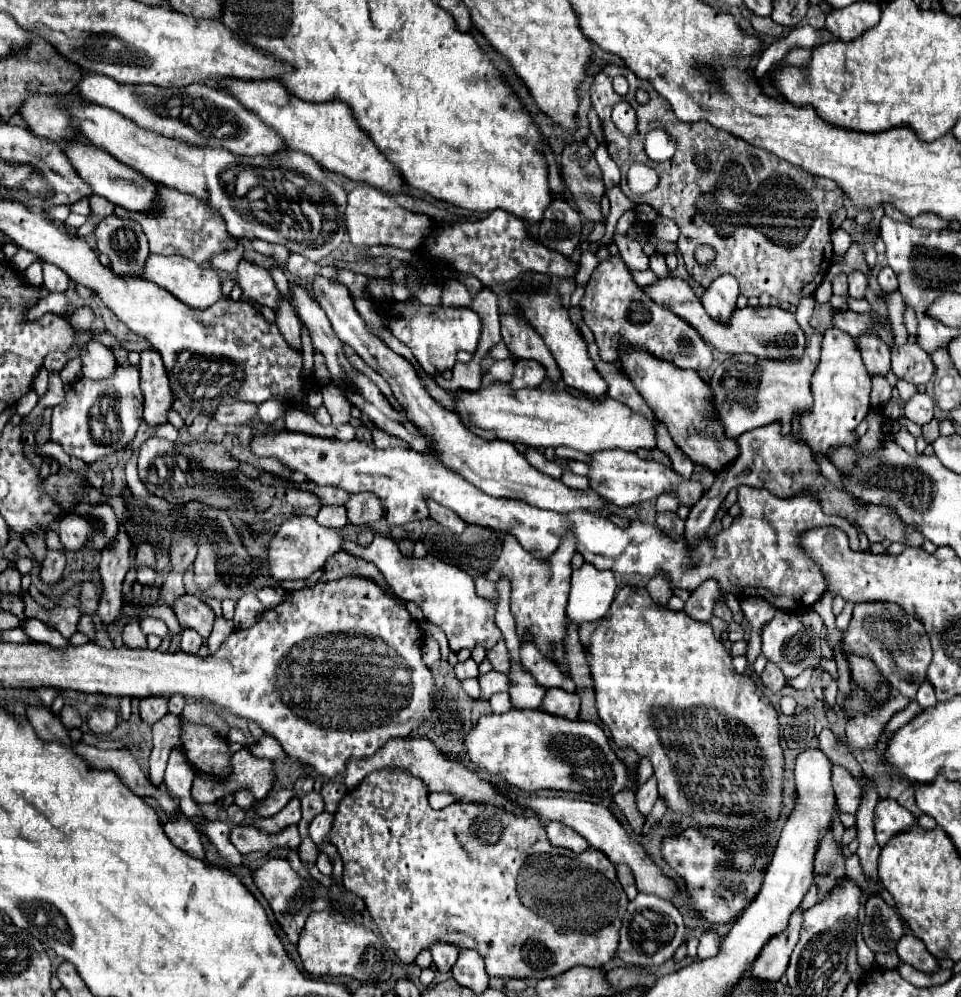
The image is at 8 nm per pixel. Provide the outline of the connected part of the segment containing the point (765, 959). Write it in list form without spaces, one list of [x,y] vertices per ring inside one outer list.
[[[797,907],[795,913],[791,915],[791,921],[787,925],[787,929],[775,937],[771,937],[771,941],[767,941],[767,945],[761,949],[759,957],[753,963],[753,975],[759,979],[767,979],[767,981],[779,981],[779,977],[785,973],[791,951],[795,949],[797,941],[799,941],[799,933],[803,927],[803,909]]]

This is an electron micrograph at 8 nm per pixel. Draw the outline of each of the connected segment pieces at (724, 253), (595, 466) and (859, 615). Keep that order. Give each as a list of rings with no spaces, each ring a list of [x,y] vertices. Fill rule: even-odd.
[[[607,63],[599,73],[593,75],[591,87],[589,87],[589,95],[591,95],[591,103],[601,119],[601,127],[605,133],[605,145],[607,151],[611,155],[611,159],[617,163],[617,167],[621,169],[621,191],[637,201],[637,203],[647,203],[651,205],[659,215],[669,217],[677,223],[679,227],[679,239],[677,239],[677,247],[679,253],[685,259],[687,271],[689,275],[701,283],[703,287],[711,285],[711,281],[719,275],[733,275],[739,281],[741,287],[741,295],[745,297],[761,297],[763,293],[769,293],[771,297],[775,297],[777,301],[785,301],[791,305],[797,305],[801,297],[813,295],[815,289],[821,285],[821,281],[827,275],[827,269],[831,265],[831,257],[833,257],[833,245],[831,245],[831,213],[835,213],[837,209],[843,207],[843,191],[839,189],[839,185],[835,185],[835,181],[831,179],[823,179],[823,177],[815,177],[813,173],[807,173],[787,161],[781,161],[779,157],[775,157],[773,153],[767,153],[763,149],[757,149],[753,145],[749,145],[747,141],[735,137],[733,133],[727,133],[723,129],[713,127],[707,121],[697,121],[697,123],[683,123],[673,115],[673,109],[669,105],[669,101],[665,97],[661,97],[651,81],[637,77],[631,69],[627,67],[617,67],[613,63]],[[623,75],[629,81],[629,93],[625,97],[617,95],[613,91],[613,77]],[[635,89],[647,89],[649,91],[649,103],[647,105],[637,105],[635,101]],[[619,101],[627,101],[629,105],[637,107],[637,133],[633,137],[625,137],[613,123],[611,123],[611,109],[619,103]],[[653,129],[663,129],[667,131],[673,139],[677,139],[677,151],[673,155],[673,159],[657,163],[653,159],[647,157],[645,153],[645,135]],[[749,155],[759,157],[763,169],[753,171],[753,167],[749,165]],[[631,163],[645,163],[649,167],[653,167],[659,175],[659,183],[653,191],[645,193],[645,195],[633,195],[627,187],[627,171]],[[805,223],[813,223],[809,229],[805,227]],[[793,229],[801,231],[801,241],[799,243],[789,243],[783,241],[783,237],[791,237]],[[699,243],[707,243],[711,247],[715,247],[717,257],[715,261],[709,263],[709,267],[699,265],[693,257],[693,251]]]
[[[611,449],[611,451],[593,453],[589,481],[591,481],[591,487],[605,501],[615,503],[619,507],[651,501],[651,499],[657,499],[659,495],[671,495],[671,497],[675,497],[679,501],[679,505],[693,507],[705,493],[701,481],[685,479],[683,475],[679,475],[675,469],[671,469],[667,465],[661,465],[661,463],[657,463],[653,459],[639,459],[635,453],[623,451],[623,449]]]
[[[887,601],[859,603],[853,609],[851,623],[847,631],[843,631],[843,639],[837,649],[841,655],[847,653],[863,653],[863,657],[871,657],[883,677],[889,681],[891,689],[913,699],[919,685],[927,679],[927,667],[931,663],[931,643],[923,629],[923,625],[907,615],[903,607]]]

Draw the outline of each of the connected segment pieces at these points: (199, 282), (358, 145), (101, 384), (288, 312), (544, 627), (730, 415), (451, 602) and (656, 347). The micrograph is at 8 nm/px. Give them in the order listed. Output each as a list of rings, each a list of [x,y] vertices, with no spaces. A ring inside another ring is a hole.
[[[149,253],[147,261],[145,261],[143,277],[147,281],[153,281],[159,287],[167,289],[175,297],[179,297],[179,301],[183,301],[183,303],[187,303],[189,307],[195,307],[195,309],[205,309],[205,307],[209,307],[209,305],[213,305],[215,301],[221,299],[219,275],[211,267],[199,267],[191,259],[185,259],[185,257],[179,257],[179,255],[165,257],[165,255]]]
[[[227,77],[227,81],[221,81],[217,85],[217,89],[223,89],[223,93],[231,93],[231,97],[235,97],[243,107],[251,109],[251,113],[255,113],[265,125],[271,125],[271,129],[279,133],[287,149],[311,155],[327,171],[355,181],[365,181],[385,193],[399,193],[399,171],[383,157],[383,153],[375,145],[371,145],[371,139],[357,125],[351,109],[343,101],[301,101],[273,79],[231,81],[231,77]]]
[[[119,365],[115,375],[107,381],[79,379],[65,387],[65,399],[53,409],[51,441],[59,443],[71,457],[83,459],[87,465],[123,451],[133,439],[143,421],[143,395],[139,389],[139,369],[133,365]],[[93,411],[101,413],[103,435],[95,433]]]
[[[285,295],[279,297],[279,305],[275,309],[275,323],[283,333],[283,337],[291,341],[295,349],[301,349],[301,321],[295,315],[291,303],[285,299]]]
[[[511,533],[505,535],[503,539],[503,551],[495,563],[493,569],[489,569],[487,577],[491,581],[497,581],[501,575],[509,577],[511,581],[511,613],[517,621],[517,633],[523,639],[523,631],[531,631],[535,635],[535,645],[541,649],[541,653],[545,657],[551,657],[563,673],[567,673],[565,669],[565,659],[563,659],[563,637],[565,637],[565,629],[567,629],[567,615],[565,615],[565,607],[567,607],[567,595],[569,595],[569,579],[571,579],[571,557],[575,555],[575,537],[571,537],[571,533],[563,535],[563,541],[559,545],[559,549],[545,559],[535,557],[533,553],[527,553],[527,549],[523,549],[519,545],[519,541],[515,537],[511,537]],[[549,643],[555,643],[555,653],[549,655]]]
[[[811,325],[803,327],[807,335],[807,347],[801,361],[769,361],[769,359],[755,359],[751,355],[733,355],[723,361],[711,381],[709,389],[713,391],[713,409],[715,421],[725,427],[727,437],[735,439],[745,431],[763,427],[771,421],[783,423],[783,433],[791,431],[791,419],[795,411],[811,409],[811,375],[819,363],[821,353],[821,333]]]
[[[377,535],[369,547],[361,545],[353,555],[373,561],[379,567],[379,571],[383,573],[391,591],[399,599],[415,601],[423,609],[425,617],[445,631],[445,635],[449,639],[449,647],[455,653],[459,649],[475,649],[477,645],[481,645],[483,649],[491,649],[493,645],[497,645],[503,639],[503,633],[495,625],[497,603],[493,599],[479,597],[475,593],[473,577],[469,573],[465,573],[463,569],[443,563],[441,559],[437,559],[433,555],[427,555],[423,559],[403,557],[403,553],[399,553],[397,543],[387,537],[381,537],[381,535]]]
[[[609,257],[603,261],[587,281],[585,297],[581,299],[581,307],[585,311],[585,323],[593,331],[595,341],[599,345],[599,353],[603,361],[617,361],[617,345],[633,345],[639,349],[651,351],[655,357],[671,361],[679,369],[705,371],[713,363],[711,347],[703,341],[699,331],[687,321],[675,317],[669,309],[655,305],[647,293],[633,281],[623,259]]]

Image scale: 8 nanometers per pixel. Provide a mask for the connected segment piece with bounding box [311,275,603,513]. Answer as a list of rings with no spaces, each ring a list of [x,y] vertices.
[[[317,275],[313,279],[311,287],[313,287],[315,299],[323,307],[323,311],[327,313],[327,317],[329,317],[333,329],[335,329],[335,335],[343,343],[349,343],[353,347],[353,351],[391,385],[391,391],[393,391],[395,399],[399,401],[399,405],[403,407],[403,411],[407,413],[407,419],[423,433],[423,437],[427,437],[429,449],[423,455],[435,457],[443,467],[451,469],[453,473],[459,473],[461,477],[465,477],[473,485],[481,487],[489,495],[521,499],[521,501],[525,501],[529,505],[535,505],[539,509],[571,513],[575,509],[589,509],[589,507],[601,507],[603,505],[603,499],[593,489],[587,489],[587,491],[569,489],[559,479],[553,479],[553,477],[537,471],[517,451],[517,447],[513,443],[503,441],[503,439],[483,439],[483,437],[475,435],[469,427],[463,425],[463,421],[459,419],[457,413],[453,413],[453,411],[445,409],[443,405],[439,405],[425,391],[415,367],[407,359],[403,359],[401,355],[391,351],[385,345],[385,341],[381,337],[377,337],[367,327],[365,319],[357,313],[353,297],[351,297],[351,293],[345,285]]]

